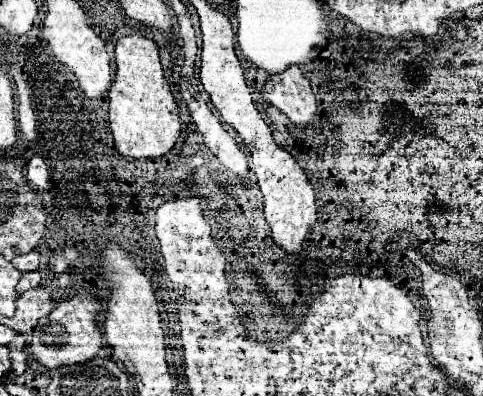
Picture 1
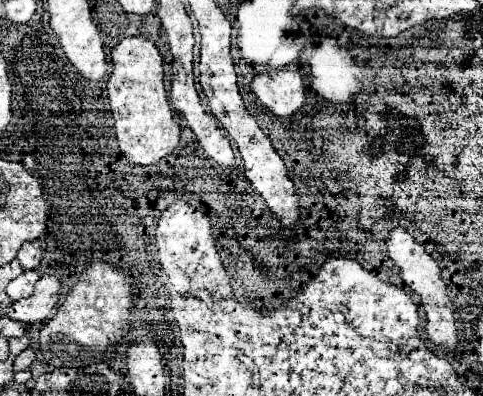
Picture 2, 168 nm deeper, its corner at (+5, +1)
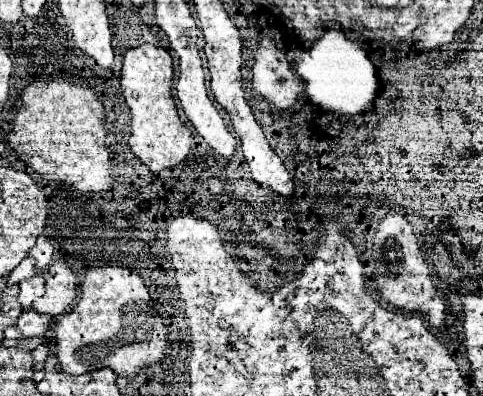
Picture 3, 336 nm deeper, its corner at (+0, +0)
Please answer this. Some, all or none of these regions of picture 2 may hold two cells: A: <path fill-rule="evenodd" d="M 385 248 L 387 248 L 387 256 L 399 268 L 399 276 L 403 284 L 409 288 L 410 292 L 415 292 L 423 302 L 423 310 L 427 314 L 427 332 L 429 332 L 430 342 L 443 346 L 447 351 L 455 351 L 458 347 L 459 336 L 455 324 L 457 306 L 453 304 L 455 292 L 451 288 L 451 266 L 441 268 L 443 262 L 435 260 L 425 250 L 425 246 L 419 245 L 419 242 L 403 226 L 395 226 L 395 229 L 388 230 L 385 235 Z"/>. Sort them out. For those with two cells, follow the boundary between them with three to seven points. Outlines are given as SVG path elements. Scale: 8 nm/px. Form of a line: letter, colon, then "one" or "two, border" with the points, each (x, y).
A: one

